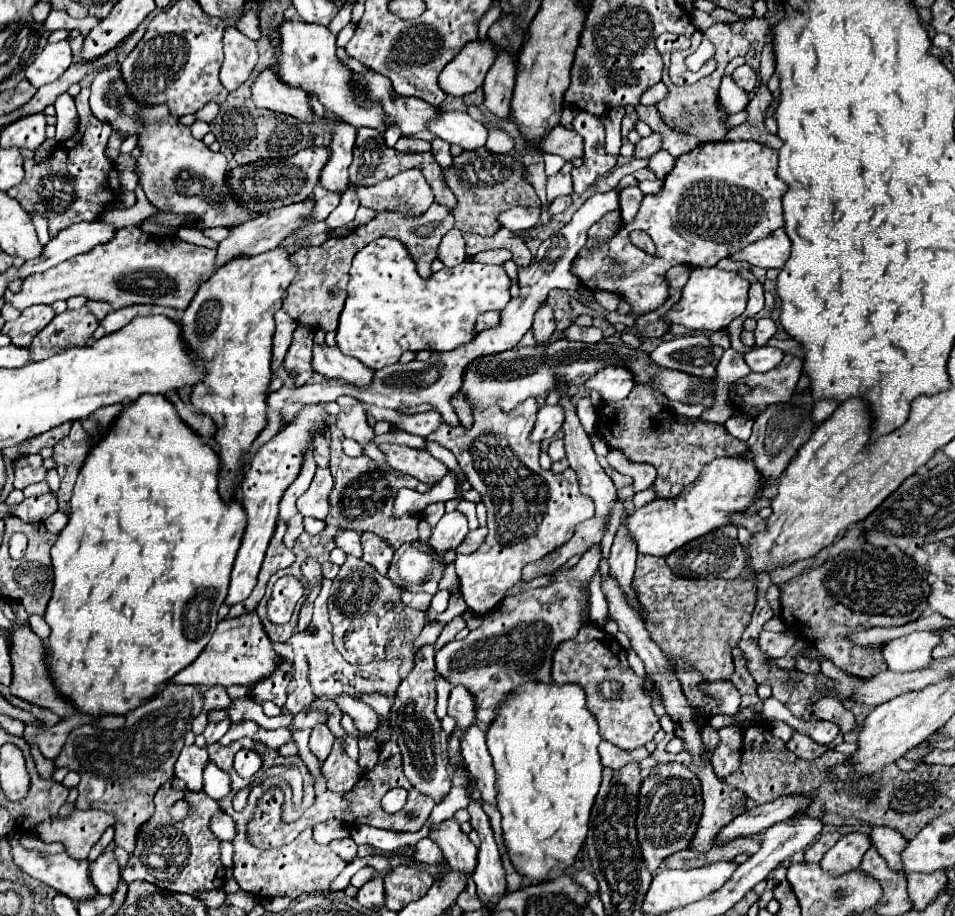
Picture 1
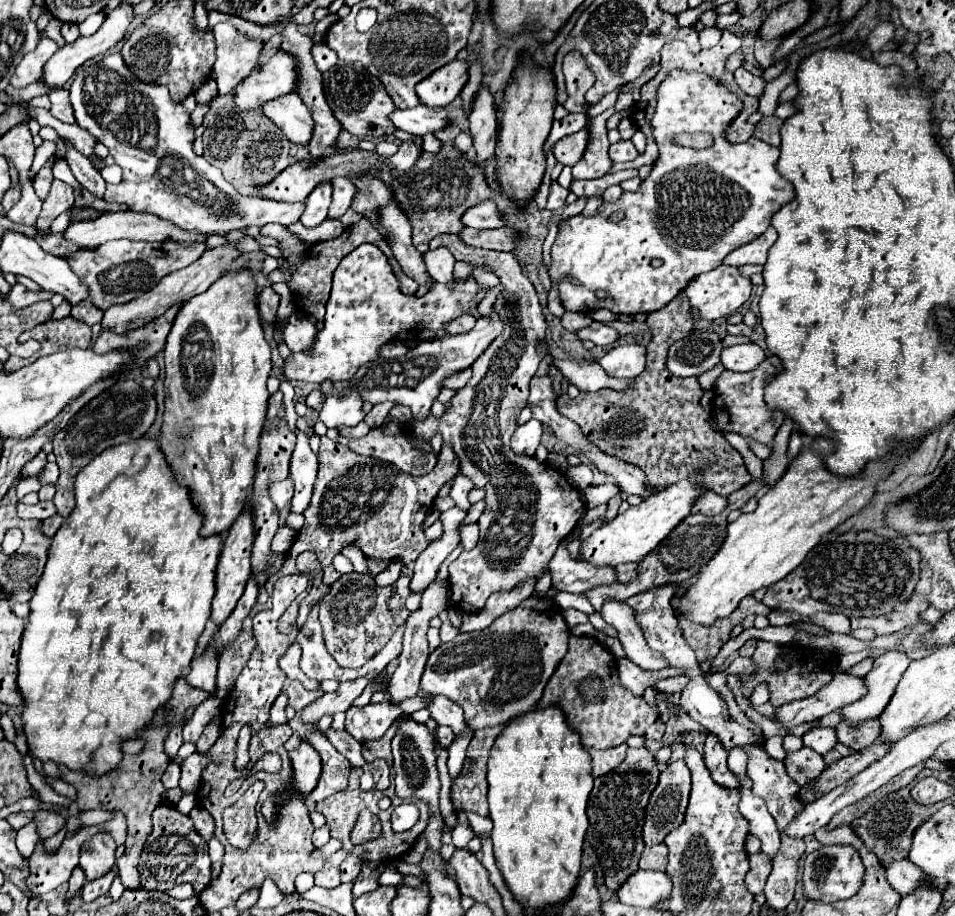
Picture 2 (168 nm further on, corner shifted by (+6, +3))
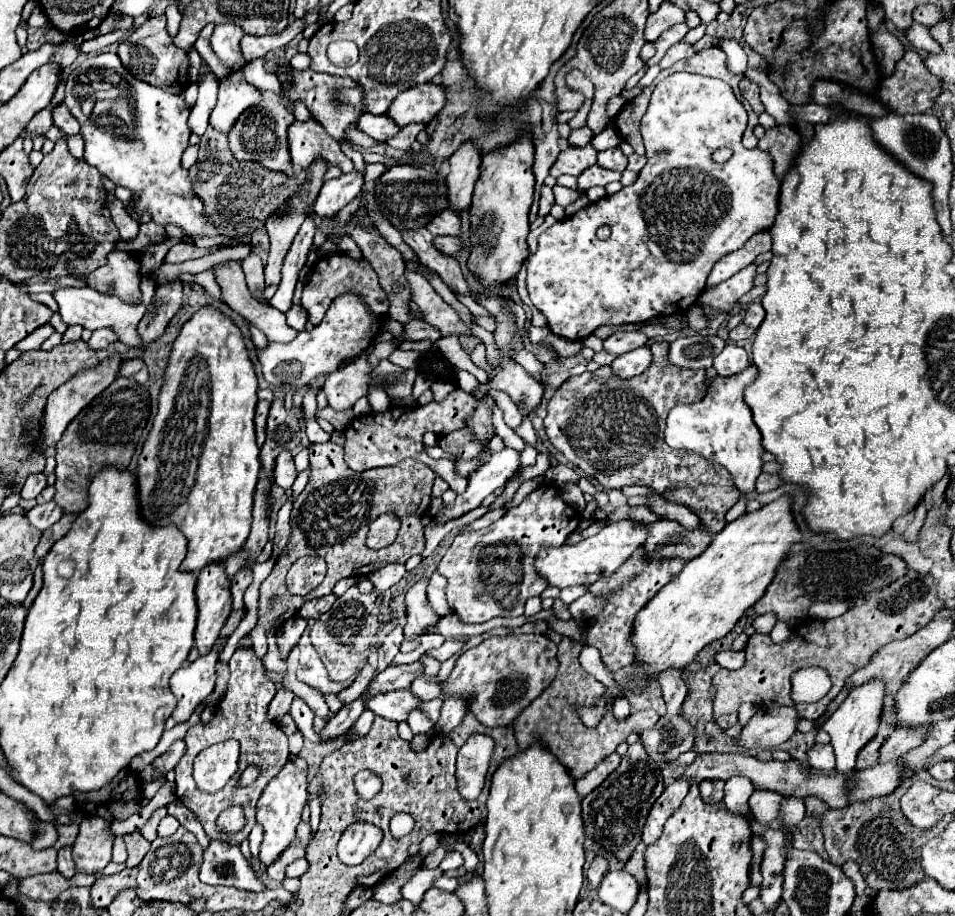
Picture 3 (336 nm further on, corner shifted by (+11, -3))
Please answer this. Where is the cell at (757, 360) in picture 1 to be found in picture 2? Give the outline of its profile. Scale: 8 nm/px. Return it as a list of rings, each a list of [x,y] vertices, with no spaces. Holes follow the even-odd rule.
[[[755,343],[723,347],[721,351],[721,363],[725,365],[725,369],[731,369],[731,371],[751,371],[763,359],[765,359],[765,353]]]

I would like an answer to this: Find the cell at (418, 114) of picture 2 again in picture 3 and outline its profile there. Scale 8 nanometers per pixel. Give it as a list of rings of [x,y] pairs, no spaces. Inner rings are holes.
[[[364,113],[360,117],[358,129],[378,141],[388,141],[400,131],[400,127],[396,127],[396,123],[392,123],[392,119],[388,119],[386,115],[372,115],[372,113]]]

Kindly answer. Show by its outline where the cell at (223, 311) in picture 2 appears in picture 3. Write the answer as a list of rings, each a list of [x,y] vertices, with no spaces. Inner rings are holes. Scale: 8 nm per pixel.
[[[204,305],[200,307],[180,329],[170,357],[168,357],[168,365],[164,371],[164,385],[160,389],[158,395],[158,413],[154,417],[154,425],[144,441],[142,453],[138,457],[138,471],[136,471],[136,479],[138,479],[138,489],[140,489],[140,505],[142,505],[142,515],[148,523],[152,525],[168,525],[168,523],[176,523],[178,529],[186,535],[188,539],[188,557],[182,561],[182,569],[184,571],[200,571],[204,565],[212,563],[212,561],[222,561],[226,557],[230,557],[232,553],[240,551],[242,543],[246,541],[248,533],[250,533],[250,523],[252,523],[252,497],[254,497],[254,489],[258,483],[258,473],[260,473],[260,459],[258,459],[258,445],[256,445],[256,427],[254,427],[254,415],[256,415],[256,403],[258,403],[258,377],[256,377],[256,369],[254,363],[250,361],[246,343],[244,343],[244,335],[242,331],[236,327],[236,323],[224,315],[220,309],[212,307],[212,305]]]

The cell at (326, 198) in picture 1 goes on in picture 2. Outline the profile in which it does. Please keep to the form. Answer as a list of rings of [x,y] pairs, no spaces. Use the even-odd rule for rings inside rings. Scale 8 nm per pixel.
[[[109,53],[103,59],[91,59],[83,63],[71,83],[71,105],[75,109],[77,125],[87,129],[97,143],[103,143],[109,149],[109,155],[123,169],[125,181],[119,185],[107,185],[105,201],[125,203],[133,211],[153,213],[161,219],[167,219],[181,229],[201,229],[211,235],[215,231],[237,231],[249,225],[263,227],[267,223],[291,225],[297,223],[305,205],[303,203],[283,203],[263,197],[241,197],[223,177],[217,167],[207,163],[203,157],[193,153],[193,123],[187,109],[181,103],[175,103],[165,85],[147,85],[133,77],[127,69],[121,53]]]

